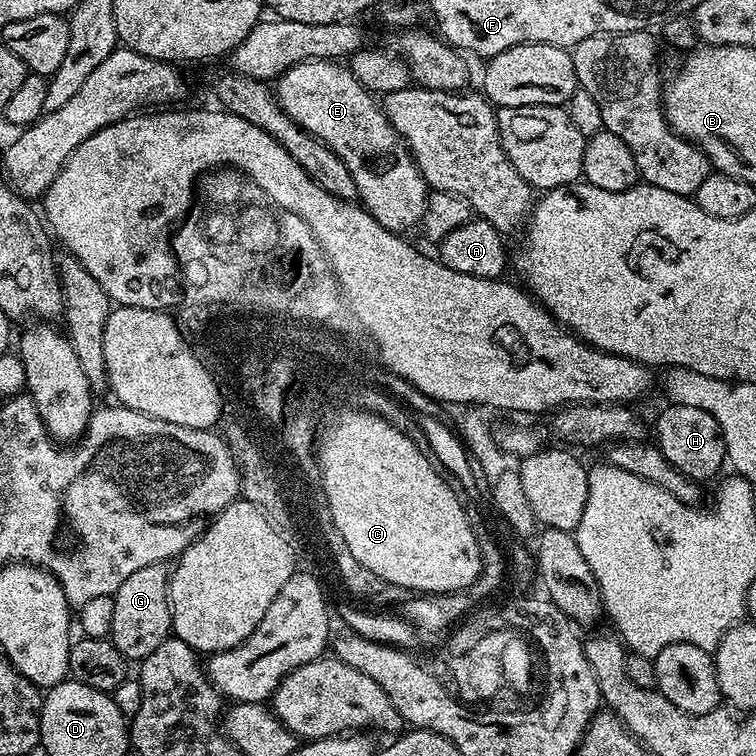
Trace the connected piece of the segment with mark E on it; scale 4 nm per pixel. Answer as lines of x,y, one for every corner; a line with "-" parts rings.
334,60
298,62
298,66
290,66
290,70
286,70
275,81
274,93
286,115
312,136
316,136
346,164
347,170
353,175
359,203
367,208
378,223
397,234
408,234
412,227
415,229
419,225
428,205
428,184
422,178
411,152
404,145
403,138
388,121
381,101
364,88
358,78
354,78
350,69

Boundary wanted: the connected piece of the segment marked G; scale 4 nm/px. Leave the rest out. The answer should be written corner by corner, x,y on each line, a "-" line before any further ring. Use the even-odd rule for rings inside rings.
164,564
142,566
142,570
134,570
122,586
112,596
114,602
114,626
111,641
115,648
129,662
139,662
146,654
158,650
164,640
169,639
172,632
172,607
168,601
168,581
170,572

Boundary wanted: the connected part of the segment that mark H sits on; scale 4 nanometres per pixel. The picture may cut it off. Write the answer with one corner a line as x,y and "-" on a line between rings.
669,403
656,416
656,438
654,444
665,456
670,466
676,467
682,474
697,482
705,482
711,476
720,472
720,467
725,467
725,444
722,430
713,415
696,406

